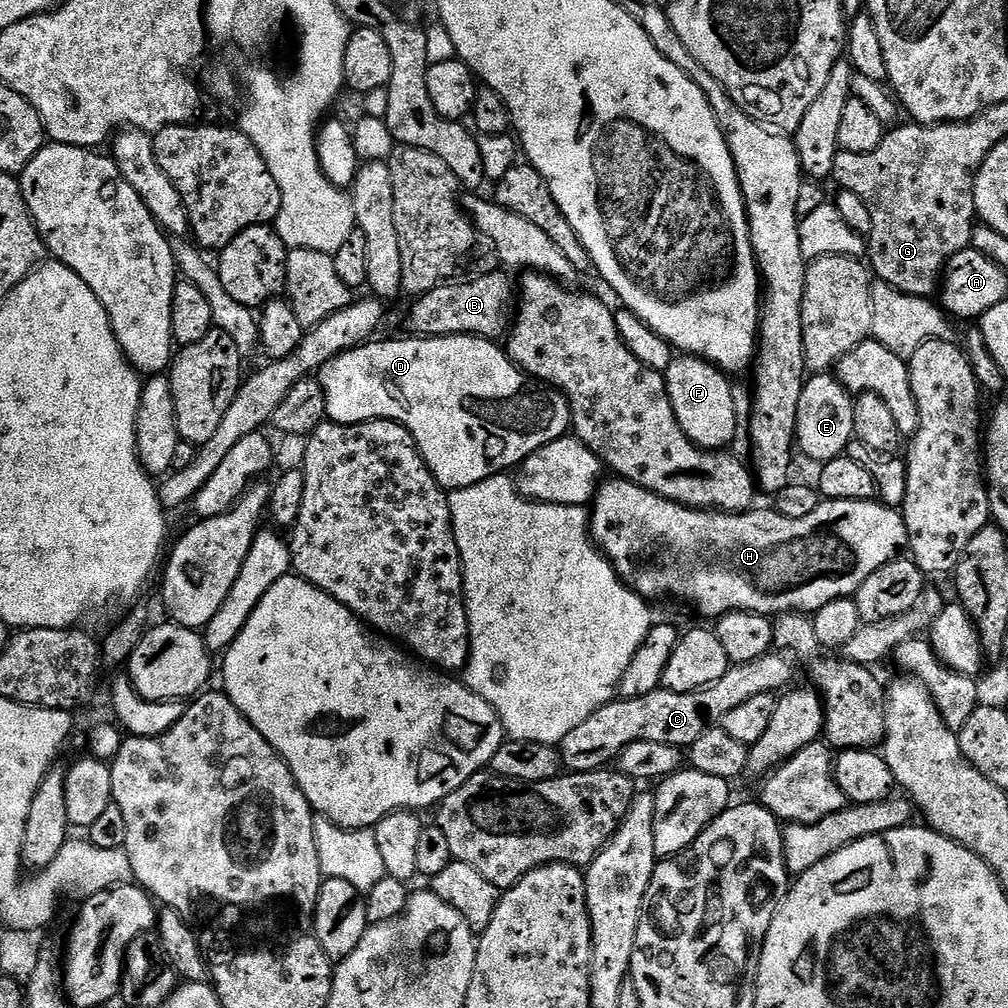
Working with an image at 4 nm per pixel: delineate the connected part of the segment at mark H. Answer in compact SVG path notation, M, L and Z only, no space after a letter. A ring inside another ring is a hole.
M611 479L601 483L590 501L592 543L612 563L621 580L645 600L655 602L673 596L696 604L702 615L711 618L728 612L753 612L769 618L785 612L815 614L830 602L855 597L866 578L908 547L903 515L876 500L824 500L807 518L786 518L771 507L756 506L746 512L687 508L629 480Z

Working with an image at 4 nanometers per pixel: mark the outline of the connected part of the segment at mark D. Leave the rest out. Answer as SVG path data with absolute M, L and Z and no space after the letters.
M426 336L411 339L377 339L375 342L362 344L358 348L350 348L346 352L330 358L330 362L323 364L318 373L318 379L326 398L327 419L334 424L364 424L368 420L393 420L394 423L407 428L414 438L416 449L420 451L420 457L426 462L426 466L434 474L434 478L440 483L441 488L445 490L474 486L486 478L503 473L505 470L515 469L530 454L534 454L534 450L554 442L569 431L572 411L569 410L568 401L565 400L562 393L541 384L539 380L527 380L519 366L508 357L507 351L499 343L486 340L482 336Z

